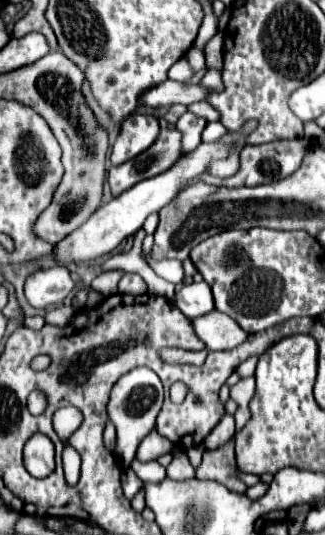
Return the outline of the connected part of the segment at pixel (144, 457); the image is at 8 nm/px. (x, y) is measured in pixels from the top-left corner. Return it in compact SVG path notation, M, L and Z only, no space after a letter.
M153 429L153 433L147 433L143 437L143 441L139 443L139 447L137 447L137 459L139 461L151 461L151 459L157 459L163 453L169 453L171 449L173 449L173 443L169 439L165 439L165 437L161 437Z

